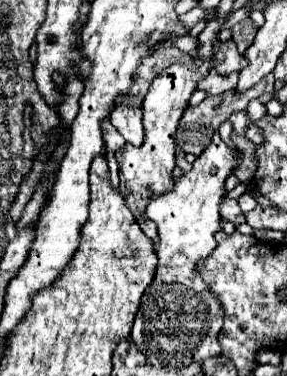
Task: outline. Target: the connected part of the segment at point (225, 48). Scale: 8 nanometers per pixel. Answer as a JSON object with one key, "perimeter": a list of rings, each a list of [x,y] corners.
{"perimeter":[[[218,41],[214,45],[214,69],[218,69],[218,73],[228,75],[232,71],[242,71],[246,67],[246,57],[242,53],[238,53],[236,43],[230,41]]]}

